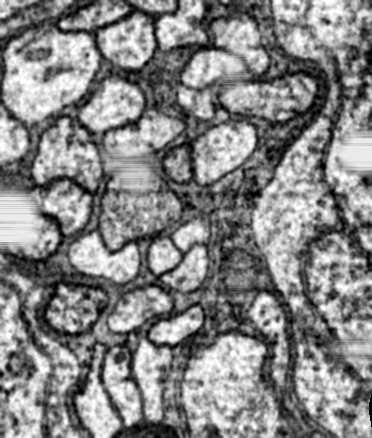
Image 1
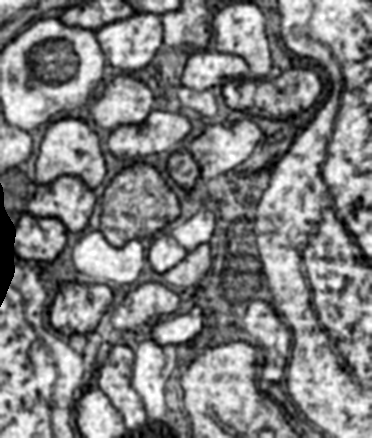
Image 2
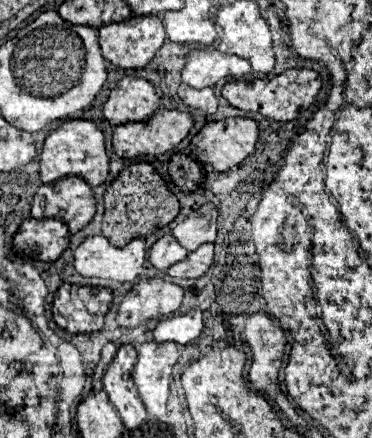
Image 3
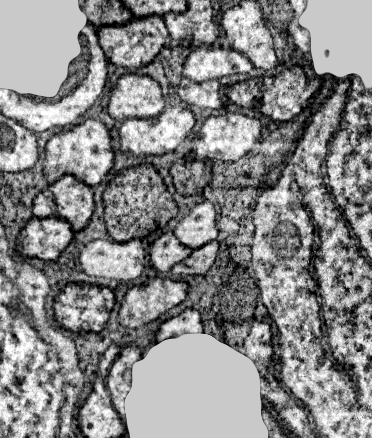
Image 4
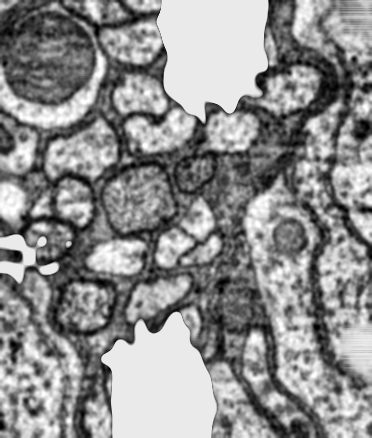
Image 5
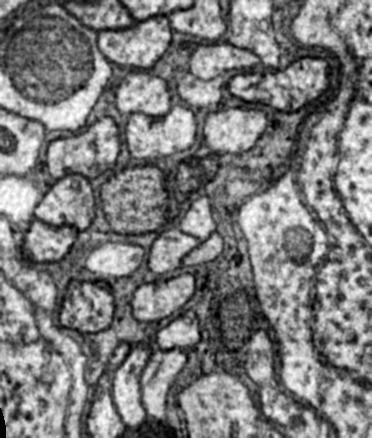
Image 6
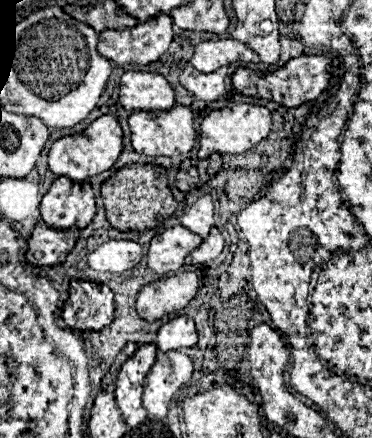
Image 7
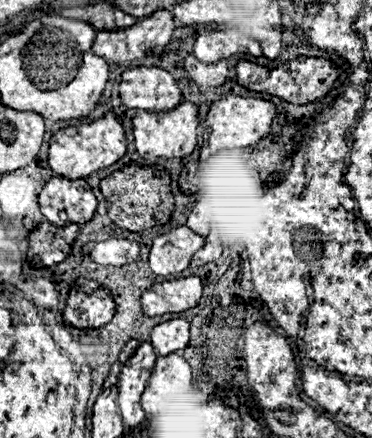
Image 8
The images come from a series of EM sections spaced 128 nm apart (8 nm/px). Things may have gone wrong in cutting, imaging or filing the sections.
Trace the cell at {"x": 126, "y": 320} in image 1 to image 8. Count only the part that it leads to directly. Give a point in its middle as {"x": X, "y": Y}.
{"x": 162, "y": 299}

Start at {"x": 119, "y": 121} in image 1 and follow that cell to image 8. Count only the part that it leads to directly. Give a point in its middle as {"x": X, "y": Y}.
{"x": 145, "y": 89}

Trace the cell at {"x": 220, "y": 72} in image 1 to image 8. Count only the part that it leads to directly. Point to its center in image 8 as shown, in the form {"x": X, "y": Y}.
{"x": 213, "y": 46}

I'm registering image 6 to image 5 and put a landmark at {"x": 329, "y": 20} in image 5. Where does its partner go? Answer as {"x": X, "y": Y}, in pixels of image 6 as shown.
{"x": 332, "y": 18}

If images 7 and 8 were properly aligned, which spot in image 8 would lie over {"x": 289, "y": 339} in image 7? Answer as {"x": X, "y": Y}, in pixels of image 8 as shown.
{"x": 288, "y": 341}

